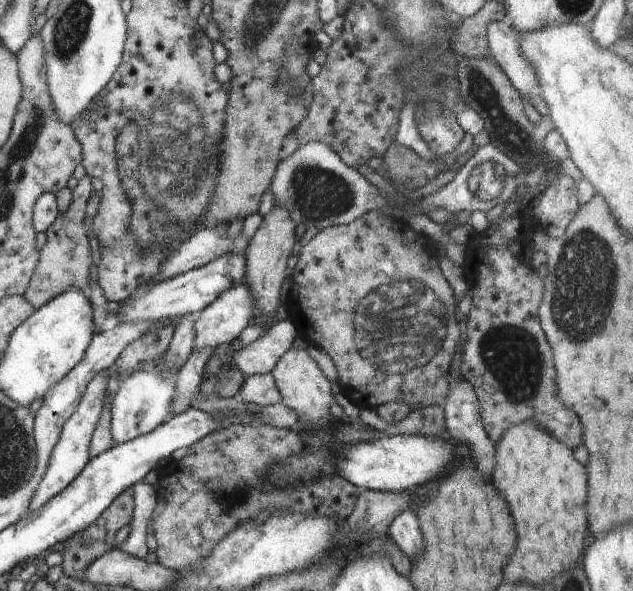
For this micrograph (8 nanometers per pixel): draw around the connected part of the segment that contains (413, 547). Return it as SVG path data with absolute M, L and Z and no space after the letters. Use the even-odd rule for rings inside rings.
M409 509L393 519L388 535L401 553L407 553L409 557L417 557L421 553L423 537L417 527L417 519Z

